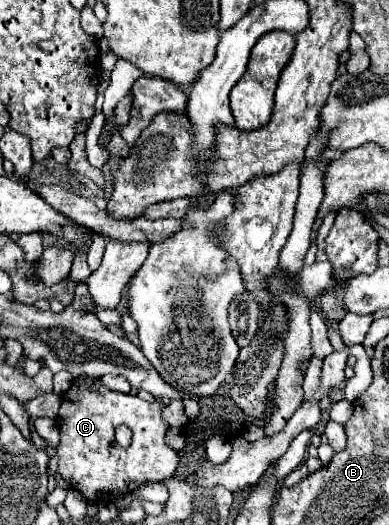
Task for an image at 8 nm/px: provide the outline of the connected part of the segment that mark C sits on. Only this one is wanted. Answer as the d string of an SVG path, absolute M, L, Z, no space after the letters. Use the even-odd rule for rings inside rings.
M88 377L74 379L72 387L64 393L66 401L62 401L56 419L60 427L60 445L56 447L58 473L70 487L82 493L88 503L100 505L132 493L142 483L160 483L172 477L180 457L166 445L170 425L162 419L164 403L146 403L138 396L112 391L100 379L92 379L92 385L88 381ZM118 425L132 429L132 445L126 449L114 439Z

